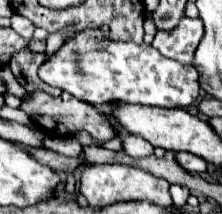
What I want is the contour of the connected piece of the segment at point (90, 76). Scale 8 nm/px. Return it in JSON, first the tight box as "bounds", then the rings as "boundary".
{"bounds":[39,33,199,107],"boundary":[[[79,33],[49,57],[39,77],[89,105],[133,103],[151,107],[187,107],[199,97],[199,81],[193,65],[181,65],[163,57],[151,45],[129,45],[105,41],[101,33]]]}

